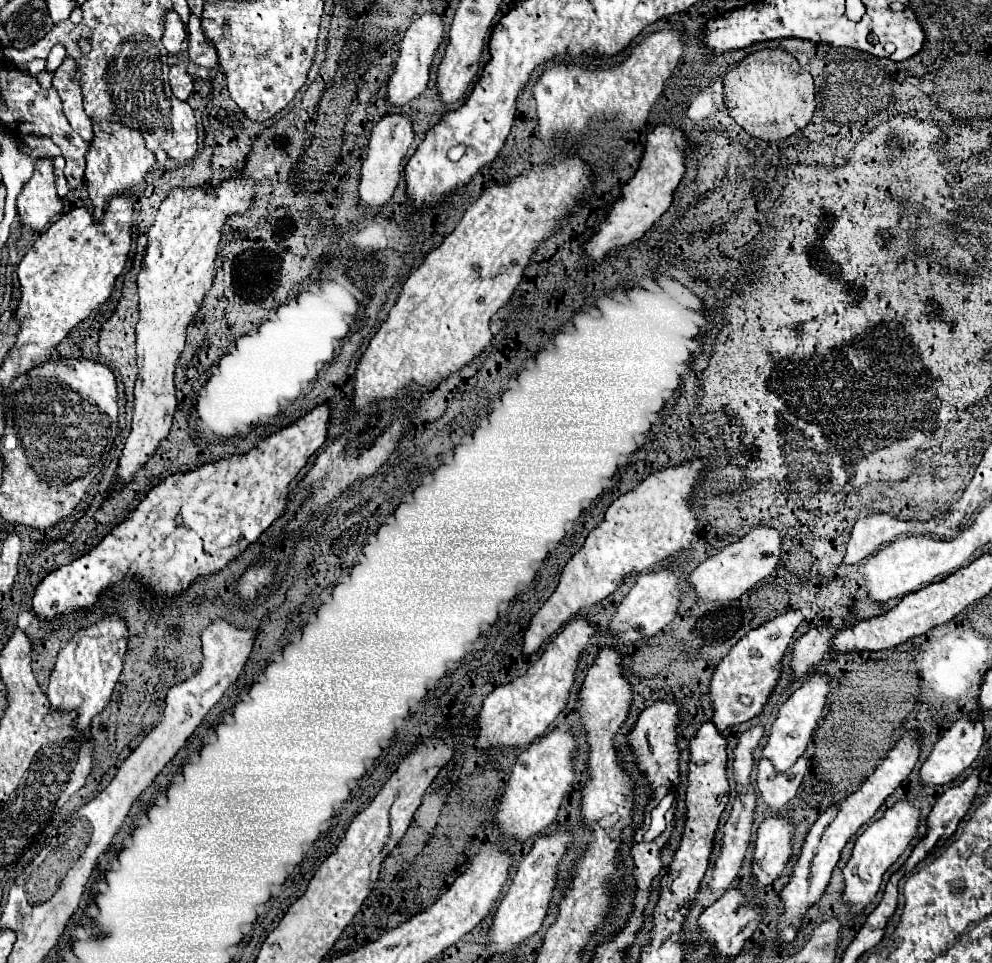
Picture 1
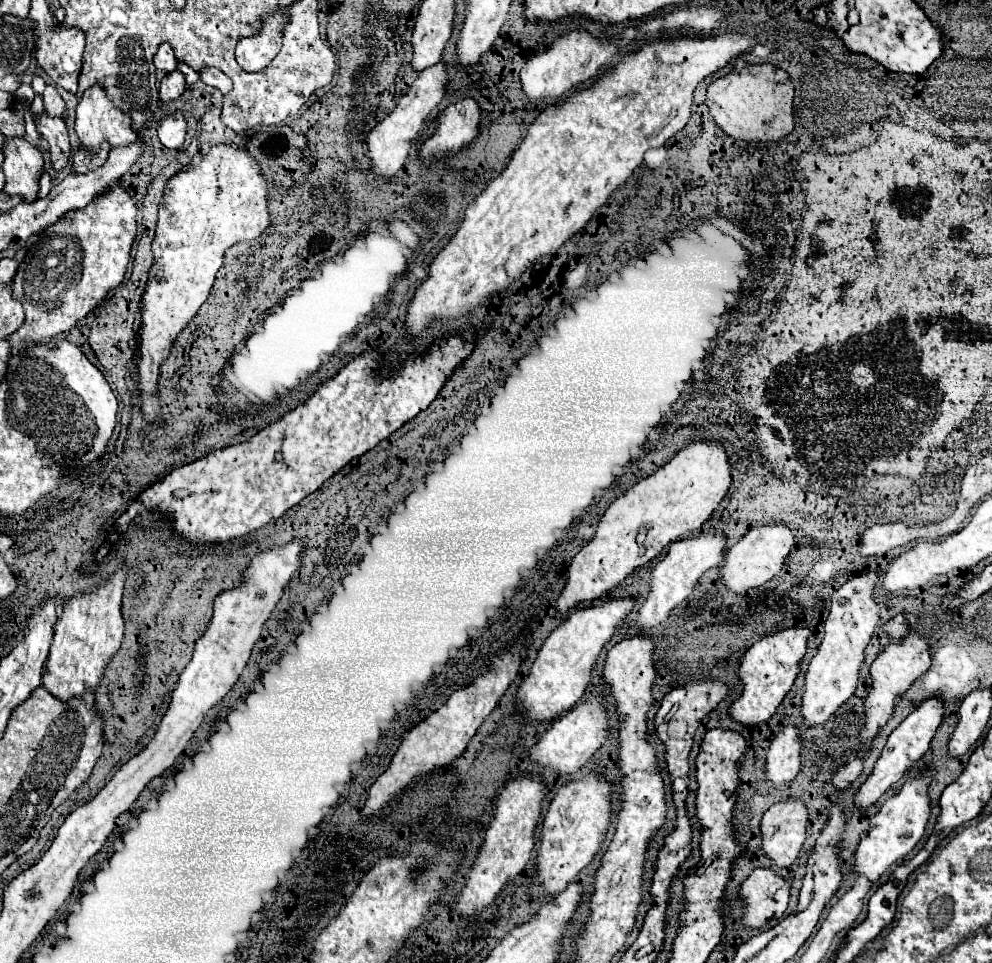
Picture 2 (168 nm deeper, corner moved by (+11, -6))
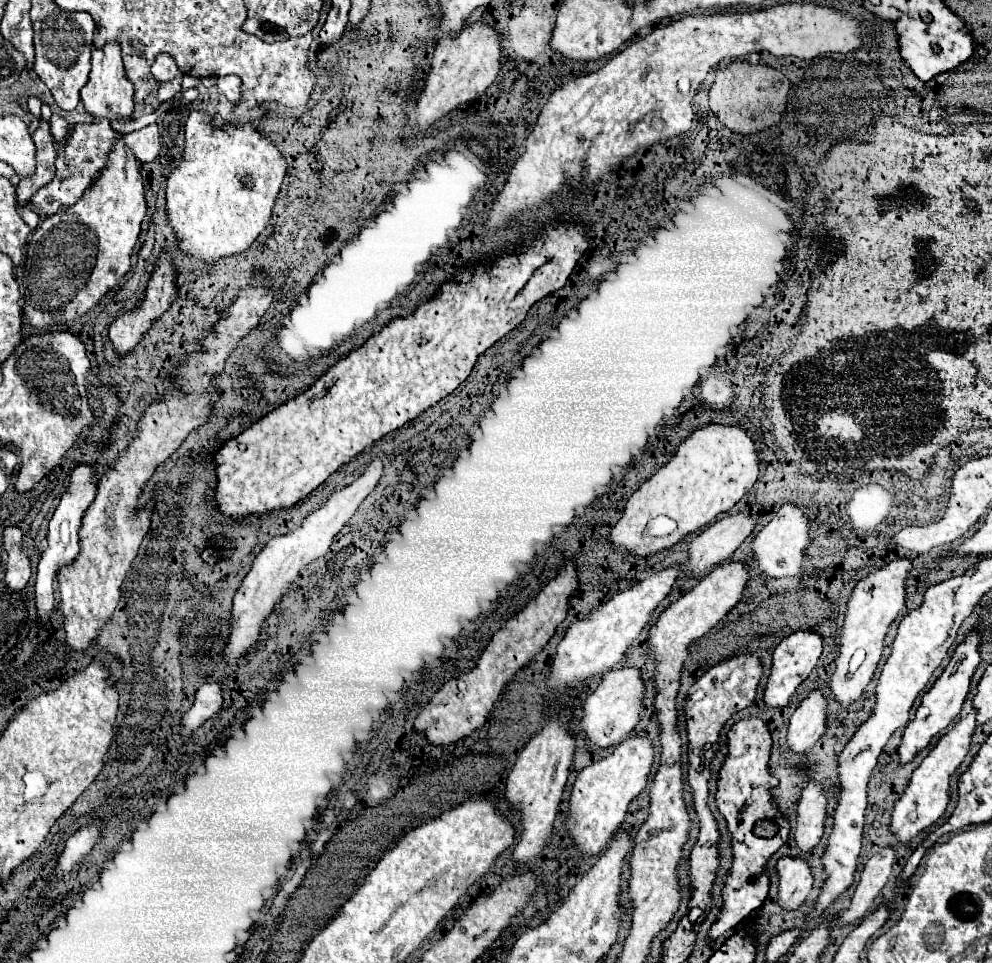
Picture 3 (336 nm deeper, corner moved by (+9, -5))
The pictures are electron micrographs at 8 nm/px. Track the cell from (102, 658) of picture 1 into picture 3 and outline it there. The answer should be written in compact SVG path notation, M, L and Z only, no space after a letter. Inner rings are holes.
M256 275L256 279L222 313L222 319L214 325L214 331L204 339L206 353L182 361L182 365L174 371L180 389L170 389L164 401L152 403L142 413L142 419L138 421L138 435L134 437L126 453L112 463L112 471L108 471L108 475L98 483L96 499L86 509L80 527L80 553L76 561L62 569L58 575L60 611L64 615L66 643L72 651L82 653L92 647L98 641L106 623L110 623L112 613L116 611L122 581L138 553L146 531L150 529L152 503L148 503L140 511L134 511L144 483L152 477L154 469L180 447L180 443L188 437L190 431L206 423L210 407L216 401L216 393L210 385L210 379L224 369L224 361L228 359L230 351L244 335L250 333L252 327L258 325L272 299L274 293L266 285L266 281Z

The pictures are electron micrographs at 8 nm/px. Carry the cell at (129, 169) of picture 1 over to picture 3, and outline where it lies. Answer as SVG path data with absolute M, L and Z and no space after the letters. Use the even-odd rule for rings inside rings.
M106 43L102 49L92 51L92 71L88 83L82 87L82 103L92 117L104 117L110 121L128 123L134 115L134 87L124 75L120 47L116 43Z

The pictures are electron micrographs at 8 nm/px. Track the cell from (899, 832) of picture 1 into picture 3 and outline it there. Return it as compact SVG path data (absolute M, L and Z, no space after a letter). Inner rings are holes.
M970 711L964 719L960 719L952 729L948 729L940 737L940 741L930 749L930 753L924 757L924 761L920 763L920 767L912 773L910 783L904 789L902 797L894 803L894 809L892 809L892 815L890 815L890 825L888 825L890 833L902 845L910 843L918 833L922 833L924 829L928 829L930 825L934 825L940 819L940 815L946 811L950 775L958 769L958 765L962 763L964 755L968 753L970 737L972 737L974 729L976 729L974 711Z

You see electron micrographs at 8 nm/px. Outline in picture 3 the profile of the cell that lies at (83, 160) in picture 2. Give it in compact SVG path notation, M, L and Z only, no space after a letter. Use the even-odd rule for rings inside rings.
M108 119L74 125L70 135L64 141L66 145L58 149L54 179L30 199L34 205L34 211L40 215L54 215L58 209L74 205L82 197L84 189L88 189L88 185L92 183L92 177L96 177L96 173L100 173L100 169L104 169L104 161L106 161L108 153L112 151L112 145L116 145L118 137L120 137L120 133L116 129L112 129Z

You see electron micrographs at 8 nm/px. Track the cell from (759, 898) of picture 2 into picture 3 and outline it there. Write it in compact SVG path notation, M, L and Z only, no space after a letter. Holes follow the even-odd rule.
M782 857L776 863L778 873L778 905L782 909L796 909L812 889L812 875L810 865L802 859Z

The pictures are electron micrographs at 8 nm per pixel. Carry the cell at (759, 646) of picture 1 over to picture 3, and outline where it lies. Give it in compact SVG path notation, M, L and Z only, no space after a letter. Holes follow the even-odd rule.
M796 631L796 633L788 635L786 639L782 639L778 643L778 647L772 651L772 673L768 677L764 697L762 697L766 707L778 707L778 709L786 707L792 693L798 689L798 685L816 667L816 661L820 659L820 653L822 653L822 637L812 633L812 631Z

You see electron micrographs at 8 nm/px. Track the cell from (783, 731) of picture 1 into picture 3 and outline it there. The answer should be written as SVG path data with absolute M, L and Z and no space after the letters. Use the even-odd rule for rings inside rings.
M896 559L890 565L866 575L856 583L844 613L840 651L834 659L834 671L828 677L828 689L842 707L860 699L866 685L870 683L882 655L884 635L888 633L888 627L896 619L900 609L904 607L904 581L908 579L910 571L910 559Z

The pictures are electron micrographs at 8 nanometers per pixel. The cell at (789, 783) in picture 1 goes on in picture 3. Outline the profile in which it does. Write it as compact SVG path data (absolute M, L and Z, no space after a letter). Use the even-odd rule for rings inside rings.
M812 691L790 717L786 743L792 753L804 755L824 733L826 727L826 699L822 691Z

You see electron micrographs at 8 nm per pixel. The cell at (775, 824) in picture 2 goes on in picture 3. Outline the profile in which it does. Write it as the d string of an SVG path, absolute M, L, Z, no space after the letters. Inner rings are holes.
M810 781L796 803L796 831L794 843L802 853L808 853L818 845L824 833L824 817L826 817L826 797L822 787L816 781Z

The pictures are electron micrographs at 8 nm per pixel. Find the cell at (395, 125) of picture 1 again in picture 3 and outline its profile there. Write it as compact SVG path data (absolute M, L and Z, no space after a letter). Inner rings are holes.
M484 23L464 25L456 39L444 37L434 51L424 89L416 99L416 131L428 131L450 111L476 99L484 93L500 71L500 45L498 31Z

